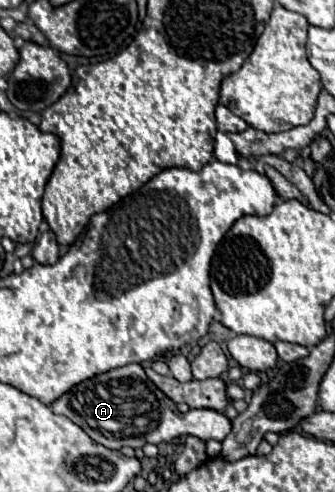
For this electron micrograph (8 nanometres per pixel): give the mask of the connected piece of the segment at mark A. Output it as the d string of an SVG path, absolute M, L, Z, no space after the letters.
M137 363L117 367L81 381L59 399L55 399L51 409L57 415L69 417L93 441L109 449L121 449L125 445L137 449L145 443L159 445L163 441L169 443L181 435L195 435L203 441L223 441L233 427L233 421L215 409L189 409L185 415L179 413L175 403L149 381L143 367Z

